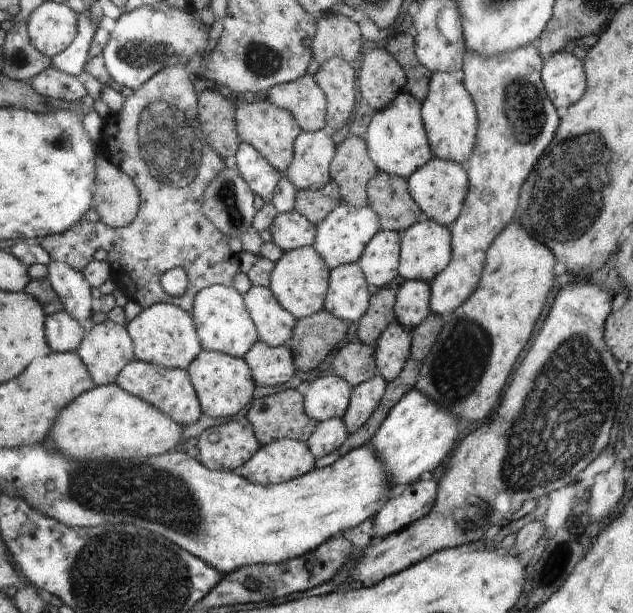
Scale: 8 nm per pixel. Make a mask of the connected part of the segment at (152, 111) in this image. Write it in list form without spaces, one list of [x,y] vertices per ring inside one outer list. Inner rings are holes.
[[[183,63],[160,69],[139,89],[126,97],[119,113],[110,112],[106,120],[103,120],[101,134],[109,144],[100,145],[99,149],[119,171],[135,182],[141,197],[141,205],[135,219],[121,228],[111,228],[102,221],[90,222],[81,219],[61,235],[47,235],[37,241],[53,260],[67,263],[69,267],[80,272],[93,260],[93,253],[97,249],[105,250],[107,261],[110,262],[109,278],[117,290],[124,293],[128,300],[139,304],[143,310],[151,307],[151,304],[163,302],[172,303],[185,313],[191,314],[195,296],[203,288],[213,284],[229,287],[239,272],[240,258],[231,251],[230,238],[225,237],[201,211],[201,194],[207,184],[215,179],[215,175],[225,169],[225,160],[204,141],[202,125],[197,119],[198,96],[189,74]],[[175,268],[185,271],[189,284],[187,291],[177,297],[165,293],[159,281],[163,273]]]

